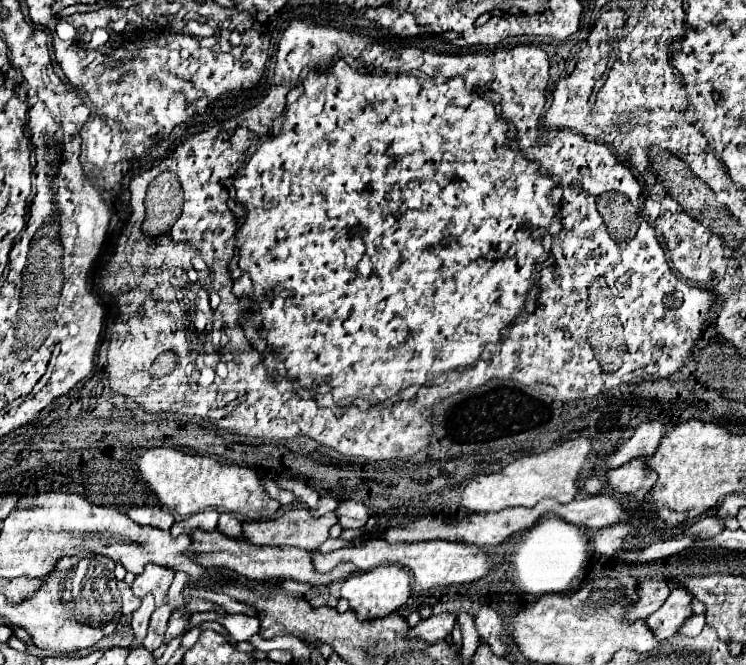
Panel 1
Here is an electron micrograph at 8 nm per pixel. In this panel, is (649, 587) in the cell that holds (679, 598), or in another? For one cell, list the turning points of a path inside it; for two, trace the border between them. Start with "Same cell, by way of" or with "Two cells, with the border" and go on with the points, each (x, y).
Two cells, with the border (645, 618), (650, 617), (652, 613), (655, 613), (664, 605), (671, 593), (671, 587)

